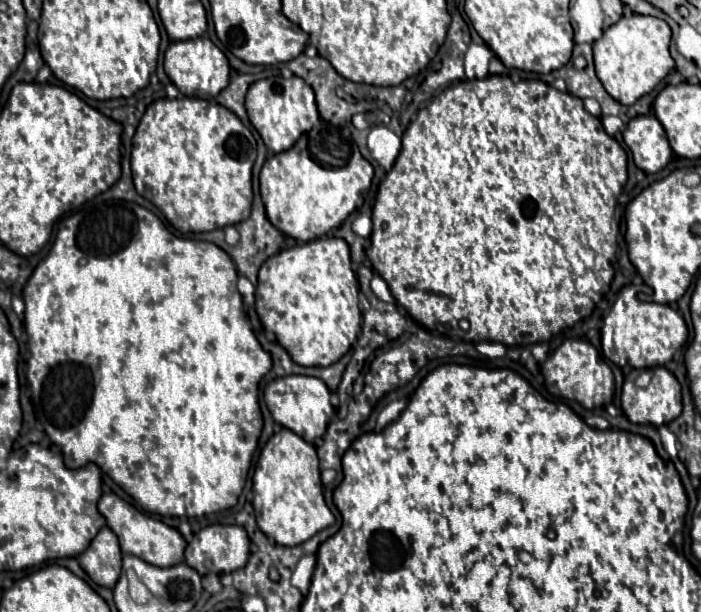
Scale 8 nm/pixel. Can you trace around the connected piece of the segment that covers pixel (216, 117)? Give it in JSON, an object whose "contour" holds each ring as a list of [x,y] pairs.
{"contour":[[[176,97],[158,99],[146,107],[132,145],[132,177],[136,191],[152,201],[170,225],[180,233],[204,233],[236,225],[250,215],[252,207],[252,165],[256,139],[242,121],[216,101]]]}

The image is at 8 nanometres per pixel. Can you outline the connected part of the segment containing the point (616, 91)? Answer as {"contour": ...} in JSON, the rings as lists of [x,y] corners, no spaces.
{"contour":[[[628,13],[618,23],[610,25],[592,45],[596,75],[608,95],[618,103],[632,105],[642,95],[650,93],[670,71],[674,71],[674,59],[668,51],[670,37],[672,31],[666,21],[638,13]]]}

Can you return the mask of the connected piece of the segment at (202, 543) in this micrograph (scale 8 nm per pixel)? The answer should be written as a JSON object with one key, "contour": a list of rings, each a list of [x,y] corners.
{"contour":[[[210,525],[194,535],[186,547],[188,567],[206,573],[232,573],[248,561],[250,539],[238,525]]]}

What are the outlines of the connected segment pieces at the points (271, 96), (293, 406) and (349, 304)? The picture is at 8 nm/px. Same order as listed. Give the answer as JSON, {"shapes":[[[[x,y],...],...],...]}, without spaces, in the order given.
{"shapes":[[[[278,75],[278,77],[256,81],[248,89],[246,109],[248,109],[250,123],[260,133],[264,145],[272,153],[288,151],[288,147],[292,147],[292,143],[296,143],[296,139],[304,131],[310,131],[312,125],[320,119],[318,109],[316,109],[316,101],[314,101],[314,91],[300,77],[284,79]]],[[[288,375],[288,377],[274,379],[264,389],[264,401],[278,425],[294,431],[308,443],[312,443],[314,439],[326,433],[326,427],[334,415],[334,407],[330,405],[330,391],[326,383],[316,377]]],[[[320,237],[266,259],[258,273],[256,313],[294,363],[304,367],[336,363],[356,343],[362,325],[358,279],[352,271],[348,243],[338,237]]]]}

